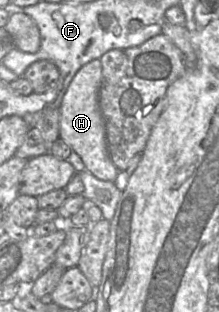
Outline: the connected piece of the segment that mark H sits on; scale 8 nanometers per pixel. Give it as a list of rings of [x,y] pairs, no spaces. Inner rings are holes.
[[[100,59],[84,65],[74,76],[60,105],[60,138],[82,159],[86,169],[104,181],[113,181],[119,170],[112,162],[106,144],[105,121],[100,111],[99,90],[102,81]]]

